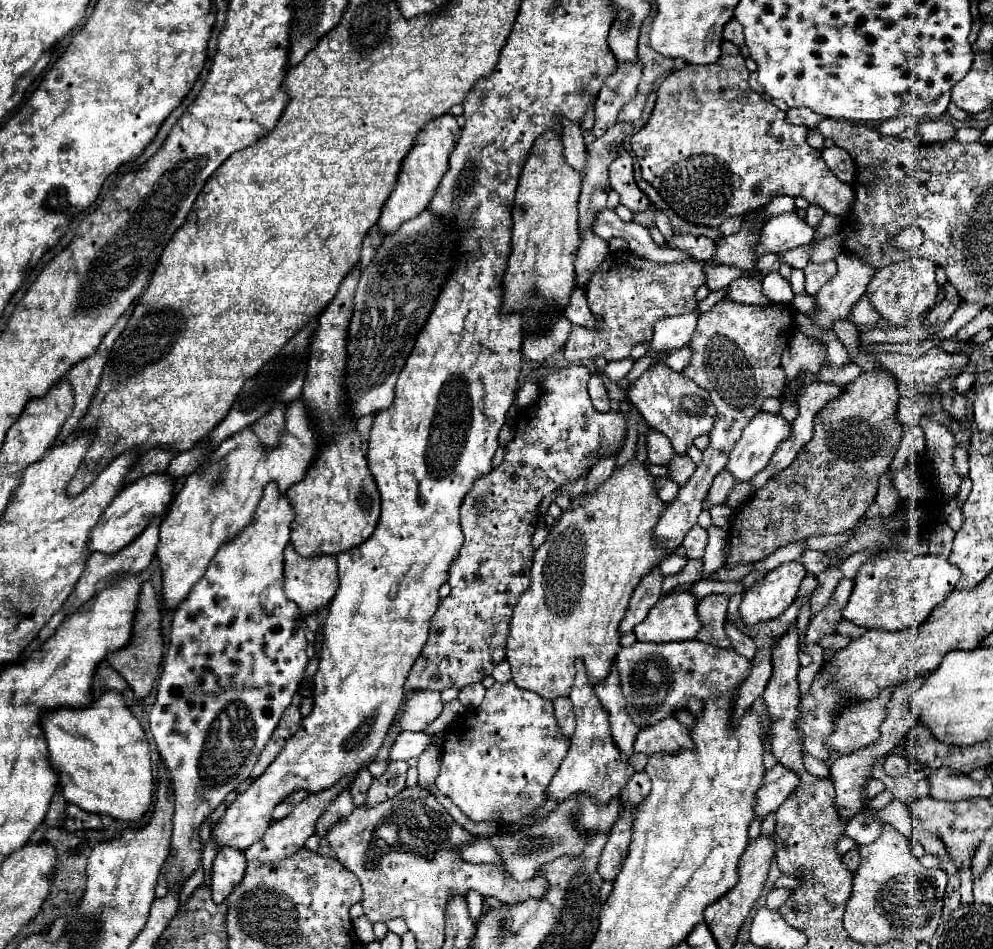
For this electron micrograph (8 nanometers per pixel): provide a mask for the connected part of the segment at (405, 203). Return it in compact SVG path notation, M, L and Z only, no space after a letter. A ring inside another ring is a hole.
M444 114L444 116L434 118L428 124L424 124L424 128L418 132L410 152L402 160L400 174L398 174L392 194L388 196L386 204L382 206L382 216L378 220L378 226L384 234L394 232L402 222L418 216L422 210L428 208L444 172L448 170L448 158L450 158L452 150L456 148L458 140L460 140L460 126L452 114Z

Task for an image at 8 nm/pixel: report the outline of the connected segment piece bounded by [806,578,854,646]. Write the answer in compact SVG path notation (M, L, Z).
M842 578L838 582L838 586L834 590L834 596L828 602L828 606L822 612L818 612L818 616L808 626L808 632L806 632L806 644L808 646L818 644L820 638L824 638L828 634L836 634L836 626L842 620L842 610L848 604L852 588L854 588L854 580Z

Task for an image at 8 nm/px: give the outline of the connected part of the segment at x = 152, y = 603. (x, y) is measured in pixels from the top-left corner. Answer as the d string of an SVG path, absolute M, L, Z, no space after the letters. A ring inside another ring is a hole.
M150 582L144 584L140 592L140 604L136 610L136 620L134 620L134 638L132 642L118 650L108 654L108 664L118 670L126 682L130 684L136 700L144 700L150 690L154 688L154 680L160 674L160 664L162 664L162 654L164 654L164 642L162 642L162 612L160 612L160 602L154 594L154 588Z

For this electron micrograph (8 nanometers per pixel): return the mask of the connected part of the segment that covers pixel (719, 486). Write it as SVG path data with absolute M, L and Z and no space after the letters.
M720 472L716 478L714 478L714 482L712 482L712 486L710 486L710 490L708 490L708 496L704 498L704 502L702 502L702 510L710 510L712 506L716 506L716 504L724 504L726 502L726 496L728 496L728 492L734 488L734 484L732 484L732 476L728 476L728 472Z

